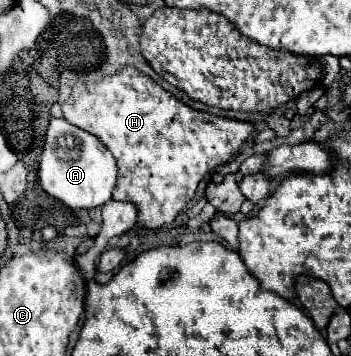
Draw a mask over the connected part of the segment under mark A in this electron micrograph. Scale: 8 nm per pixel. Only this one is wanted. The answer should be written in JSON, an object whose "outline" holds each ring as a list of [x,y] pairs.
{"outline":[[[52,119],[46,131],[44,151],[38,165],[38,179],[42,189],[70,205],[72,209],[100,207],[112,199],[116,185],[116,159],[110,155],[104,143],[84,129],[68,123],[66,119]]]}

